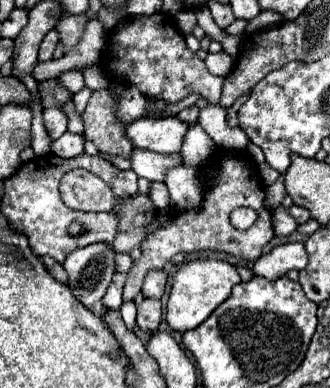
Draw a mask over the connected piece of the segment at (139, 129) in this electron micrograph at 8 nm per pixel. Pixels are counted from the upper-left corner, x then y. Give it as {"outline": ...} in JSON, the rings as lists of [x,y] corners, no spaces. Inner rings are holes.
{"outline":[[[176,116],[170,118],[142,118],[126,126],[126,138],[134,148],[152,150],[160,154],[180,152],[182,138],[188,124],[180,122]]]}

